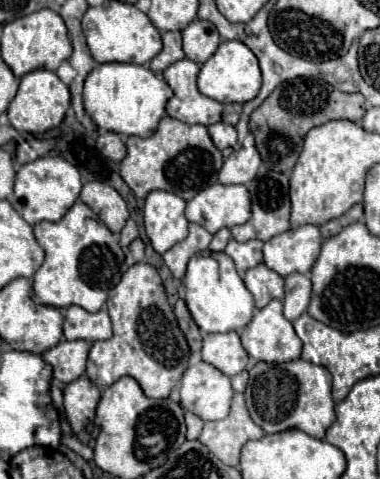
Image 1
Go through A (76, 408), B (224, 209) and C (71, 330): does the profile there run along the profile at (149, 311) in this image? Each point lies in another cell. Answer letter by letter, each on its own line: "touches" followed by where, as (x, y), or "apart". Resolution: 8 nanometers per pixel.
A: touches (92, 382)
B: apart
C: touches (111, 327)

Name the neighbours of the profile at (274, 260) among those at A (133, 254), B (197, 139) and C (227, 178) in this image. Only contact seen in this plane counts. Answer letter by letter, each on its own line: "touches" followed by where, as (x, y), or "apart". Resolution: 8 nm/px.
A: apart
B: apart
C: apart

